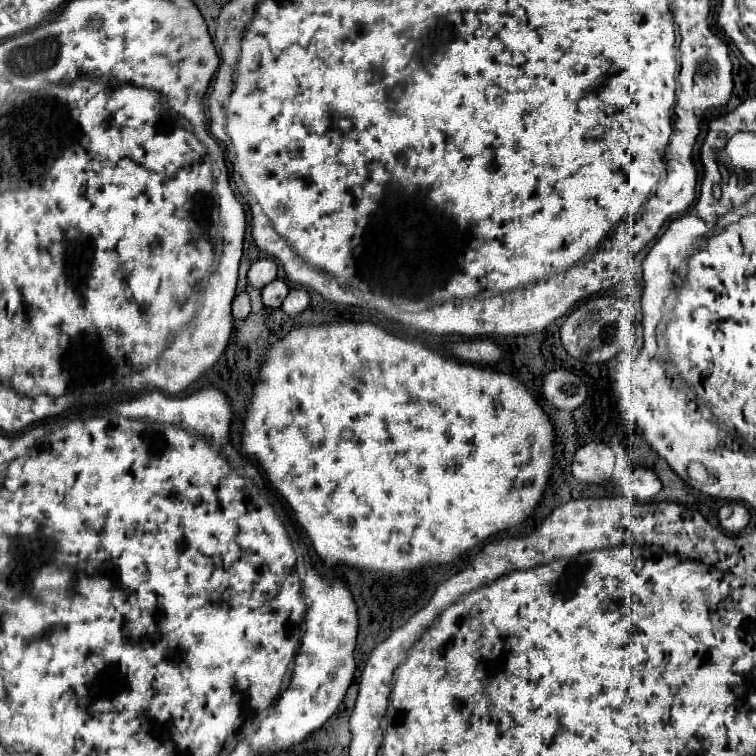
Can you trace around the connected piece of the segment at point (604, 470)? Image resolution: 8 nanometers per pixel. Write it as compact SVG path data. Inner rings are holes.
M606 443L580 447L572 461L572 475L582 483L604 483L612 477L616 455Z

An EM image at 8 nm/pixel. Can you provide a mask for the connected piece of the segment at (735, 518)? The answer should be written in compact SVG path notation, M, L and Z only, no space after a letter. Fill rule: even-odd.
M726 503L720 509L718 517L720 517L722 529L726 529L728 533L738 533L748 525L750 511L748 511L748 507L744 503Z

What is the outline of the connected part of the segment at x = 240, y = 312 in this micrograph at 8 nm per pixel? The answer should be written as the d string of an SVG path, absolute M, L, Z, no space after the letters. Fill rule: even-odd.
M244 291L244 293L236 295L236 299L232 303L232 315L234 315L234 319L246 319L248 313L250 313L250 297Z

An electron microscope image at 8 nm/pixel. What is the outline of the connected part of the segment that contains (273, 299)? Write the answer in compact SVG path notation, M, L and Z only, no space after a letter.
M276 279L262 289L262 301L266 307L272 307L272 309L278 309L286 295L288 295L288 285L282 279Z

